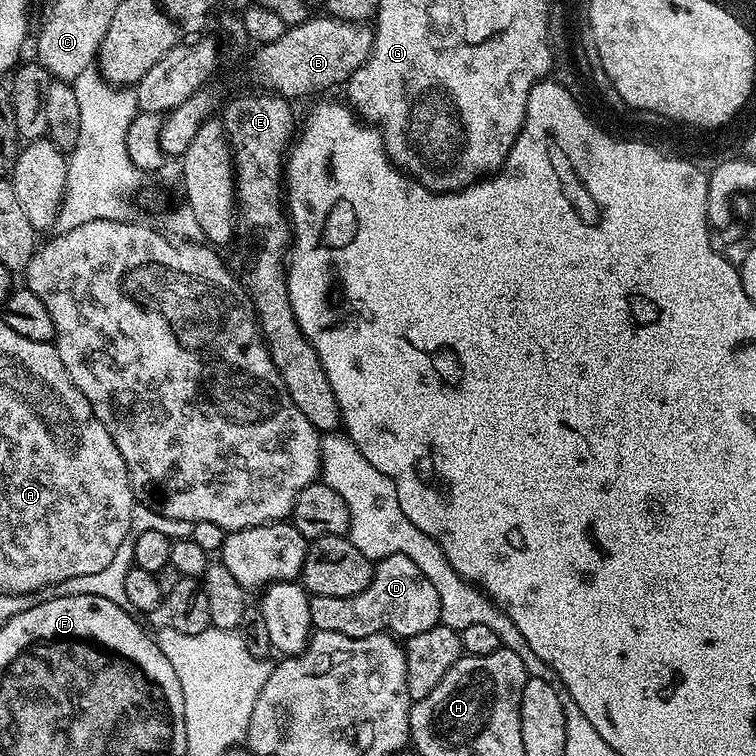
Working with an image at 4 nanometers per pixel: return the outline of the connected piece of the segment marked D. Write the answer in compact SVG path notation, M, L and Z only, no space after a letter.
M390 554L375 561L373 580L361 593L353 597L312 596L309 606L315 631L346 634L350 638L366 638L379 632L407 638L440 623L438 590L434 590L434 582L430 582L406 554Z

